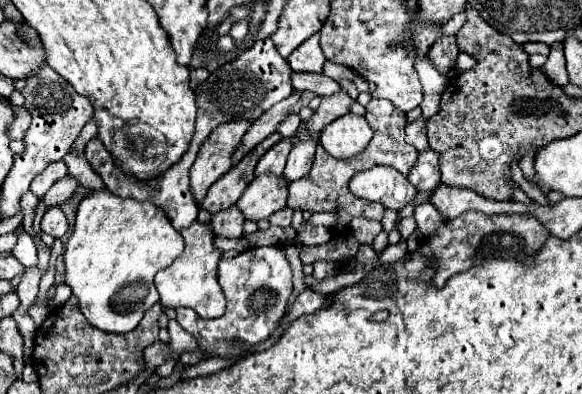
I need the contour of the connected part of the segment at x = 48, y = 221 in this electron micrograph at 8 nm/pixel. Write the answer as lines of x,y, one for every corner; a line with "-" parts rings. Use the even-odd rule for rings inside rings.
51,207
47,209
47,213
43,215
43,221
41,221
41,229
43,233
59,239
63,237
67,231
65,231
65,215
59,207

